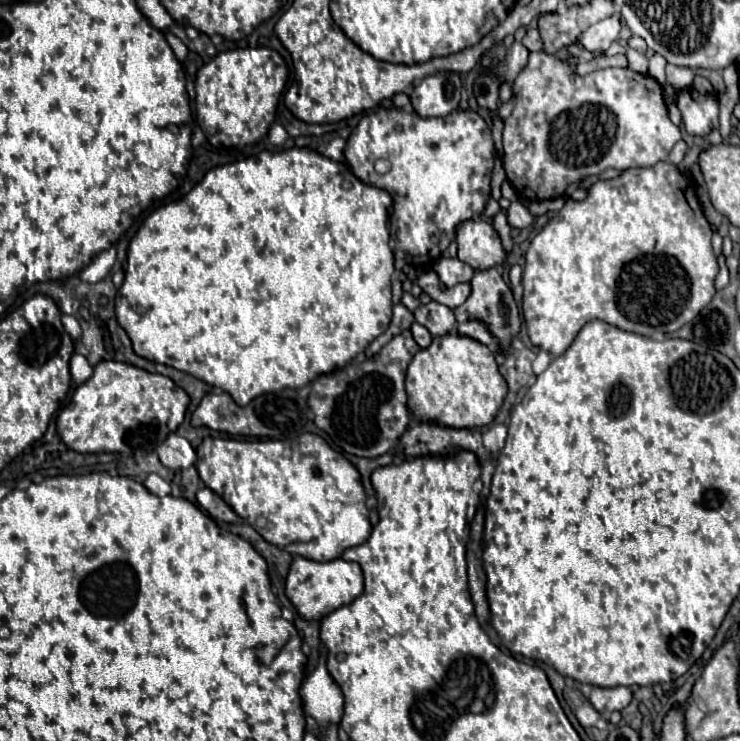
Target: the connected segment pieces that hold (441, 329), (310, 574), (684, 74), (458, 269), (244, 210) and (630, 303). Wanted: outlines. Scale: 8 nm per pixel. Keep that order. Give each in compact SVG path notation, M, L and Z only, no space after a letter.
M430 300L428 304L418 306L414 310L414 320L418 324L422 324L424 328L428 328L432 336L442 336L442 334L450 332L456 322L452 310L436 300Z
M294 556L290 564L290 572L286 576L286 596L304 620L320 620L330 612L334 612L336 608L340 608L342 604L350 604L350 600L354 600L354 596L360 596L360 594L362 594L362 568L358 568L356 562L346 562L342 558L330 560L330 562L314 562L302 556Z
M668 64L666 66L666 82L662 84L666 102L670 102L678 90L692 86L692 80L694 80L694 70L692 68L682 68L682 66L676 66L676 64Z
M440 258L440 260L434 264L434 270L436 270L436 274L440 276L440 280L442 280L448 288L454 288L456 284L464 282L464 280L462 280L464 262L460 262L458 258Z
M290 148L290 150L284 150L284 152L262 152L258 156L252 156L252 158L246 158L239 162L232 162L232 164L224 164L224 166L218 166L218 168L212 168L182 200L178 202L170 202L170 204L164 204L160 206L158 210L154 210L146 220L144 224L140 226L140 230L136 232L136 236L132 238L130 246L128 246L127 253L127 268L125 270L124 284L122 288L118 290L116 294L116 316L118 316L118 322L120 326L128 332L130 340L132 340L132 346L134 346L134 352L150 362L158 362L158 364L166 364L166 366L172 366L176 370L182 370L182 372L188 372L200 380L204 380L206 384L210 386L216 386L224 392L228 392L234 402L238 406L246 406L250 400L254 400L256 396L262 396L266 392L280 392L282 388L302 388L306 384L310 384L316 376L320 374L330 374L338 368L344 368L356 354L364 352L364 348L374 340L378 338L390 324L390 318L392 318L392 292L390 292L390 278L394 274L394 254L390 250L390 244L386 244L386 240L390 240L390 234L388 234L388 206L390 206L390 194L382 188L376 188L376 186L370 186L370 184L364 184L360 178L356 178L350 168L348 168L348 180L350 180L350 188L344 188L344 178L346 174L342 172L340 164L330 160L330 158L324 158L322 154L318 154L316 150L312 148Z
M668 162L654 168L630 168L614 180L598 180L582 202L568 200L564 208L534 236L522 274L522 312L530 342L560 356L586 322L602 320L642 336L672 334L714 298L718 260L712 250L712 230L702 214L694 186L686 174Z

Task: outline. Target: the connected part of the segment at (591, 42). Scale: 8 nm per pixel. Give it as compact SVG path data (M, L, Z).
M612 16L610 20L602 20L590 26L582 34L582 46L590 52L604 52L618 38L618 32L620 32L620 18Z

